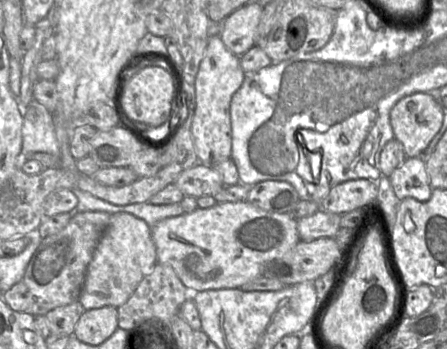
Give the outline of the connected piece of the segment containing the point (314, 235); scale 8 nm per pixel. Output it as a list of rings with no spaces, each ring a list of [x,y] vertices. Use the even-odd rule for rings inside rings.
[[[317,211],[311,216],[297,220],[300,240],[311,241],[318,238],[334,238],[340,229],[341,214]]]

